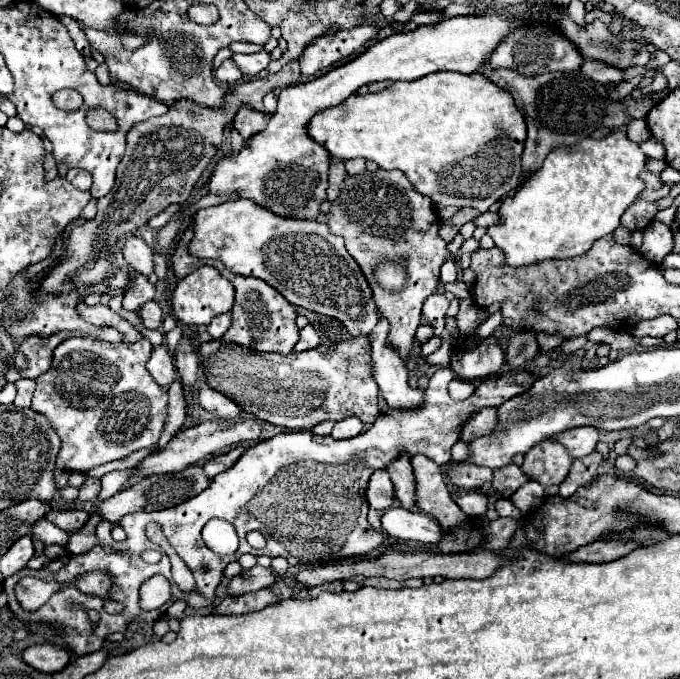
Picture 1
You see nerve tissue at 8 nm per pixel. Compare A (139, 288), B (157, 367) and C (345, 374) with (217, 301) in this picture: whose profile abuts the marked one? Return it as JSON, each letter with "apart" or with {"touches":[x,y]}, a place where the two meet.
{"A":"apart","B":"apart","C":"apart"}

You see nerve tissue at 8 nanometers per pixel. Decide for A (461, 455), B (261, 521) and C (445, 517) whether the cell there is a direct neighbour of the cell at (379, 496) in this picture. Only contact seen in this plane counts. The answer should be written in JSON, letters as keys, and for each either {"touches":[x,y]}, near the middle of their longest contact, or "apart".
{"A":"apart","B":{"touches":[367,484]},"C":"apart"}

